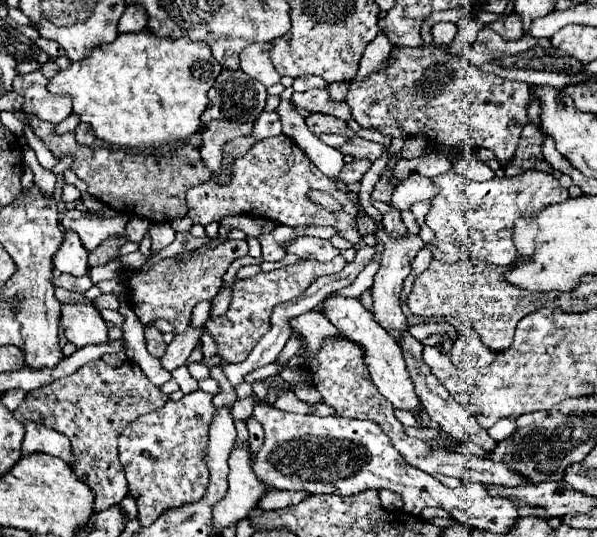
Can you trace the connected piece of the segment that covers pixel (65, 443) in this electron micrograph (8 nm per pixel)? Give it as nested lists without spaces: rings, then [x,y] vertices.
[[[28,421],[24,429],[26,429],[26,435],[22,441],[22,455],[46,453],[46,455],[64,459],[68,465],[74,463],[74,455],[70,451],[70,441],[66,439],[66,435],[32,421]]]

